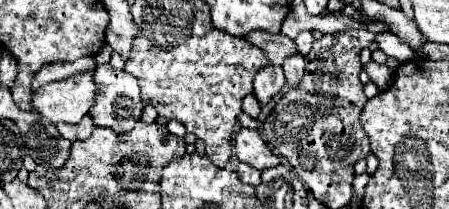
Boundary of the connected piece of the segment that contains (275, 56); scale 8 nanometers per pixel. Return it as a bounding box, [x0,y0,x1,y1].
[247,31,299,67]

